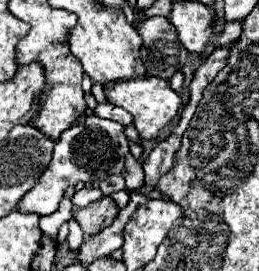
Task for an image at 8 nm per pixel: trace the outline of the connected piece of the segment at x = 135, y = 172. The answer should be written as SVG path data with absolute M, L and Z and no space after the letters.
M131 153L125 157L123 177L125 177L127 189L139 189L143 185L143 167L141 167L141 163Z

